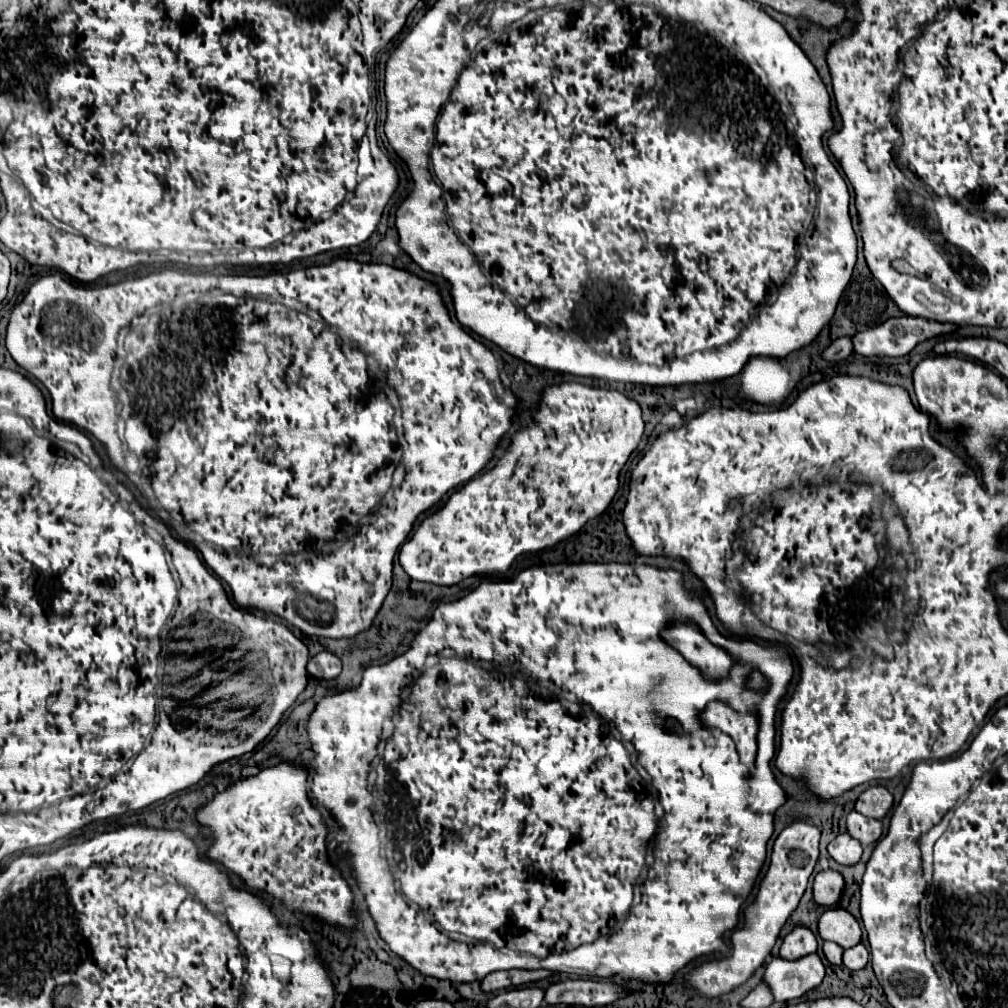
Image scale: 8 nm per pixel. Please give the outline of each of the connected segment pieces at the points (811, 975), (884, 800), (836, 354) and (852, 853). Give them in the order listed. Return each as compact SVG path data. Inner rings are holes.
M814 952L802 960L782 960L776 956L768 966L764 980L772 988L774 1000L786 1002L800 998L808 990L820 986L824 978L824 964Z
M870 786L868 790L864 790L858 800L856 800L856 812L868 816L868 818L876 818L882 820L886 816L886 812L892 808L892 794L884 788L884 786Z
M844 336L844 338L838 338L834 340L826 350L824 350L824 358L830 360L830 362L840 362L844 358L848 358L850 354L854 352L854 346L852 346L852 338Z
M846 832L846 834L838 834L838 836L828 844L828 854L830 854L838 864L854 866L854 864L858 864L860 858L862 858L862 844L858 844L858 840L854 840L848 832Z

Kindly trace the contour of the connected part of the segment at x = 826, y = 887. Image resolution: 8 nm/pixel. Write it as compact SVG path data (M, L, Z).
M822 870L814 878L814 900L822 906L832 906L840 900L844 878L836 870Z

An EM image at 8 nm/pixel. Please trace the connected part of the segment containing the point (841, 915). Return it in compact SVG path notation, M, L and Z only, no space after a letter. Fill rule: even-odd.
M828 908L818 920L818 934L822 936L822 940L830 940L840 944L842 948L850 948L860 942L862 930L848 910Z

